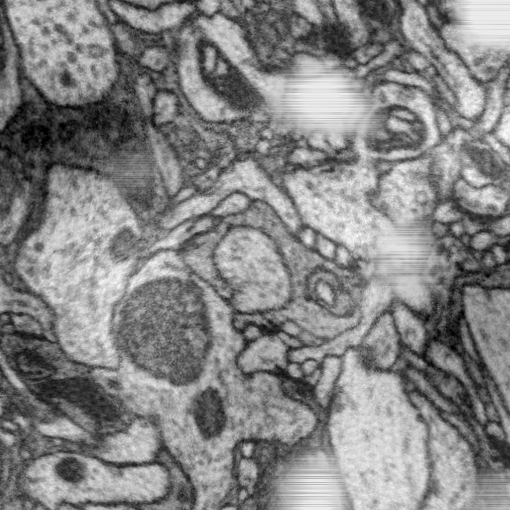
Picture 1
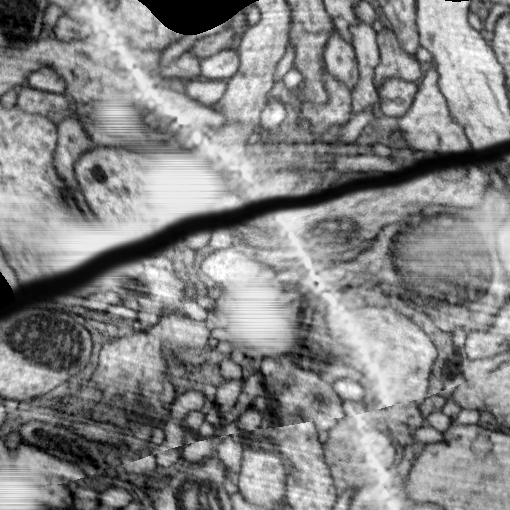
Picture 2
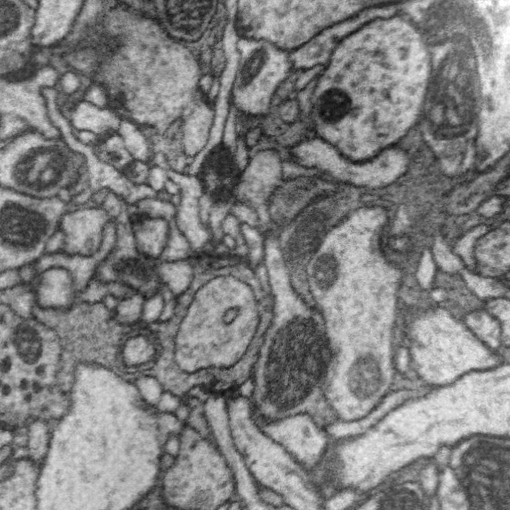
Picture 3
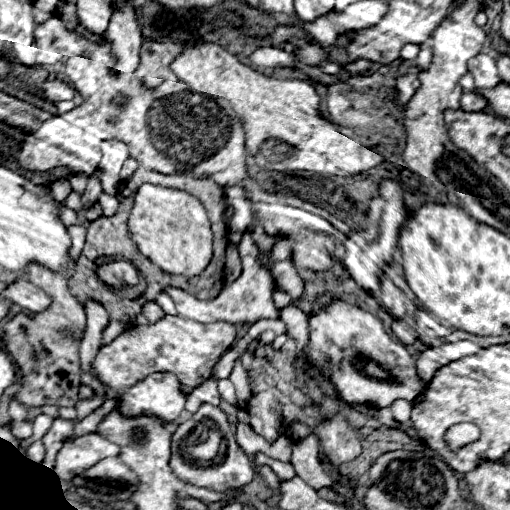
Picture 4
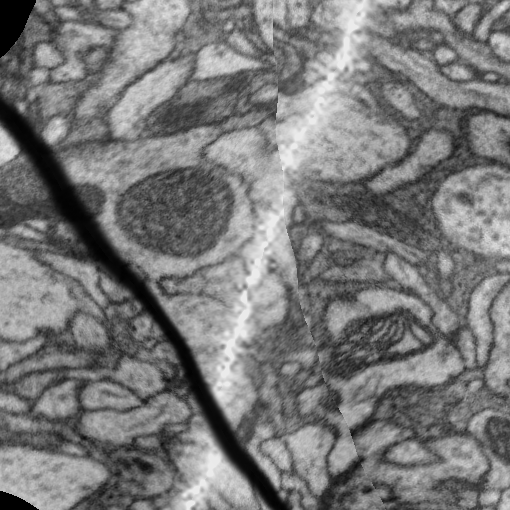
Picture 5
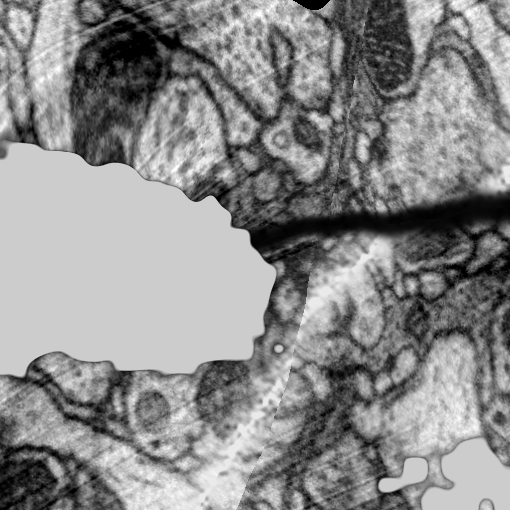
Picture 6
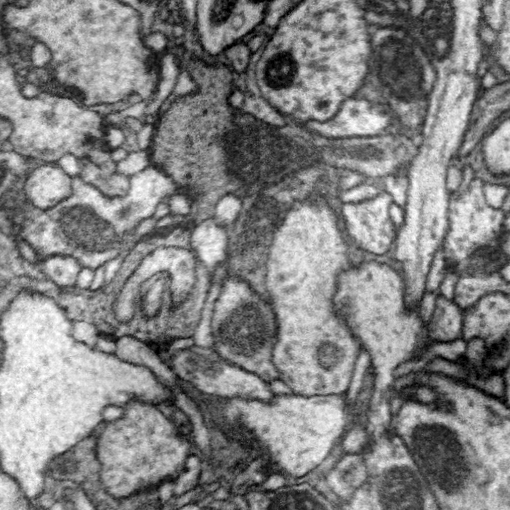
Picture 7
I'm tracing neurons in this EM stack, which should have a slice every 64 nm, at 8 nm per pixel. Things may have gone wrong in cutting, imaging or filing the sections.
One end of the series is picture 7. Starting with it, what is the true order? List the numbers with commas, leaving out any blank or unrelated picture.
7, 6, 3, 2, 4, 1, 5

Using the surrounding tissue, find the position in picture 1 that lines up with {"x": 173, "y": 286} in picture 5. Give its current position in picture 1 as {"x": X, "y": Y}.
{"x": 228, "y": 285}

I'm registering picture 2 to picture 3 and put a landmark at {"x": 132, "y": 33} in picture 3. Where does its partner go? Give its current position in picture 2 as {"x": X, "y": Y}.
{"x": 85, "y": 403}

